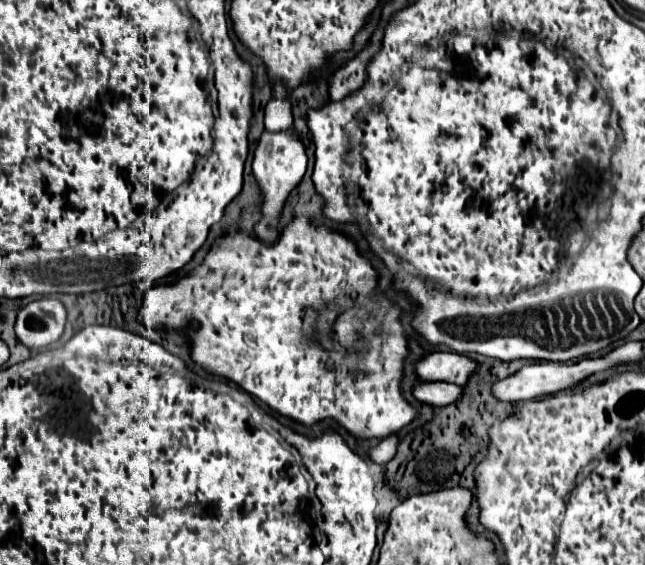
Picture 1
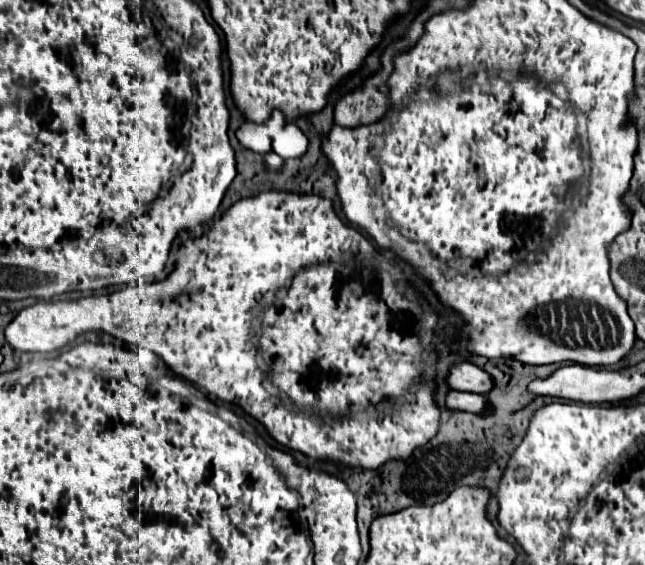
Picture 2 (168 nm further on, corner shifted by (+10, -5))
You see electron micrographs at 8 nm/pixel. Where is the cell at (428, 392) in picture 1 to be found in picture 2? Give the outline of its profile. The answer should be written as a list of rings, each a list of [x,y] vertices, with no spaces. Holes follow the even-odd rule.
[[[450,391],[446,397],[446,405],[450,409],[468,411],[468,413],[484,413],[486,411],[486,397],[476,393],[464,393],[464,391]]]

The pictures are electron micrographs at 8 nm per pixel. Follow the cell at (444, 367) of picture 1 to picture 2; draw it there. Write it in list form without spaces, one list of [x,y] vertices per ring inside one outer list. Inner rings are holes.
[[[468,361],[452,367],[448,383],[456,391],[470,391],[470,393],[482,393],[482,395],[492,389],[492,377],[484,369]]]

